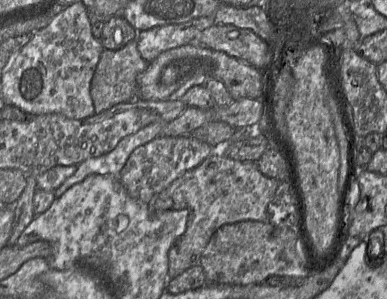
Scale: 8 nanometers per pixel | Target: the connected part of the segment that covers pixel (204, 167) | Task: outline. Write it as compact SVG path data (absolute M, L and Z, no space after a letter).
M215 152L156 194L148 204L153 212L184 209L189 212L185 232L168 252L169 278L200 265L201 255L211 236L222 225L246 220L268 222L267 206L279 183L262 174L254 162L234 160L221 152Z

